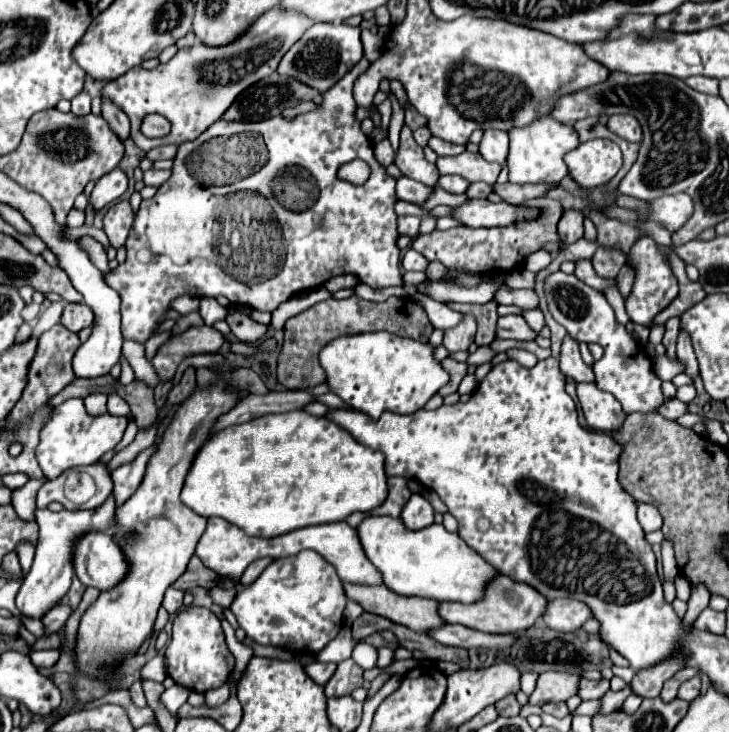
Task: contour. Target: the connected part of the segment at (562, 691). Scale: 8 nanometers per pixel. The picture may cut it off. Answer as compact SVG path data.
M548 671L542 673L536 681L536 689L530 695L530 705L544 705L544 703L560 703L570 699L572 695L576 695L578 691L578 675L570 675L570 673L558 673L558 671Z

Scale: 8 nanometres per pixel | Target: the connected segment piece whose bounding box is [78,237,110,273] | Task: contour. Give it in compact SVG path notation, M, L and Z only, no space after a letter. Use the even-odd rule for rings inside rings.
M80 237L80 239L78 239L78 245L88 251L92 263L94 263L102 273L110 271L108 259L106 259L106 251L104 251L104 245L102 245L102 243L98 243L98 241L92 239L92 237Z

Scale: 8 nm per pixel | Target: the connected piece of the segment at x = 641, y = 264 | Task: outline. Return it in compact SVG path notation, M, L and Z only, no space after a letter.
M650 237L638 239L632 245L632 255L628 259L632 259L632 269L636 273L636 279L634 279L632 293L626 297L626 311L628 311L632 323L640 323L640 325L650 327L656 313L662 311L678 295L678 283L666 263L664 255L658 253L656 243Z

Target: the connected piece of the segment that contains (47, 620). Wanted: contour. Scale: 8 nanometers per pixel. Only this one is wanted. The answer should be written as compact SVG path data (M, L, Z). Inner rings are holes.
M58 605L58 607L52 607L52 609L46 613L46 617L42 619L42 623L44 623L46 629L48 629L46 635L50 635L50 633L62 629L70 615L72 615L72 607L70 607L70 605Z

